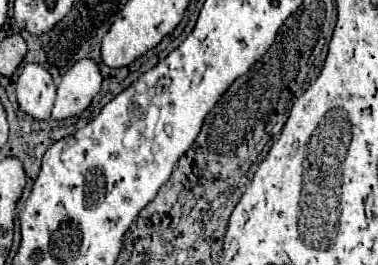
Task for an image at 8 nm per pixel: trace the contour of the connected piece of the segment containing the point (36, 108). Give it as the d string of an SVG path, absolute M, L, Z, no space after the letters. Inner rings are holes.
M27 63L17 79L19 109L33 119L49 119L55 101L55 83L39 63Z

